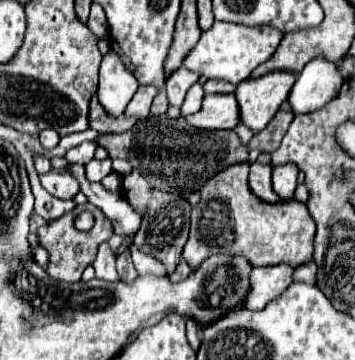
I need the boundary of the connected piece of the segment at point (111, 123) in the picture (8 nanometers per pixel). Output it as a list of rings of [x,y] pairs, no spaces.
[[[97,97],[91,99],[89,127],[95,129],[97,133],[123,133],[123,131],[127,131],[135,121],[137,121],[137,117],[129,117],[129,115],[113,117],[113,115],[109,115],[107,111],[103,111],[101,103],[97,101]]]

